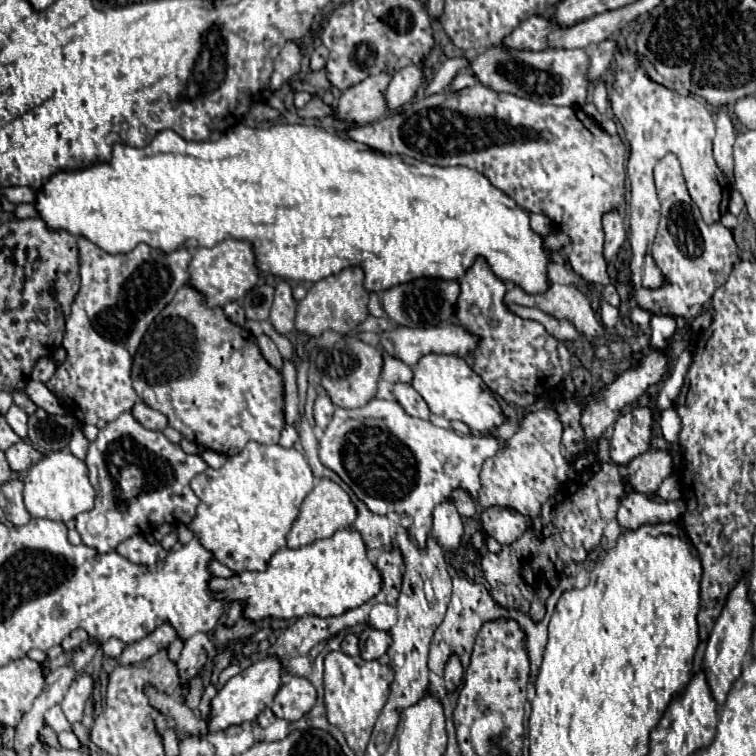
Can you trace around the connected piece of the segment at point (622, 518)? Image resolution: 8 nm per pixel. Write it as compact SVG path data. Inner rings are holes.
M628 491L620 499L618 523L622 529L634 529L642 523L662 523L666 519L678 519L684 513L684 499L678 501L652 501L644 493Z

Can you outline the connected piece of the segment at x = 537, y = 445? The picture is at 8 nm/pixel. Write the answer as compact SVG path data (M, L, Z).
M542 409L526 415L520 423L520 431L506 441L508 447L484 461L480 471L480 507L512 507L524 517L536 519L540 515L540 505L554 497L554 493L572 477L570 461L566 461L560 451L562 429L564 425L554 409Z

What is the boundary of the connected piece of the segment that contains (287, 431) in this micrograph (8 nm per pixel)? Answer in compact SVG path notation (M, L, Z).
M288 424L284 426L280 434L279 444L282 447L294 447L294 443L298 440L298 433L296 427L288 427Z

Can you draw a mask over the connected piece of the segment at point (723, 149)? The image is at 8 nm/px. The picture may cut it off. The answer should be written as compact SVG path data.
M726 113L716 115L716 137L714 137L714 159L718 169L728 177L730 183L734 183L734 159L732 159L732 147L734 147L734 127L730 123L730 117Z

